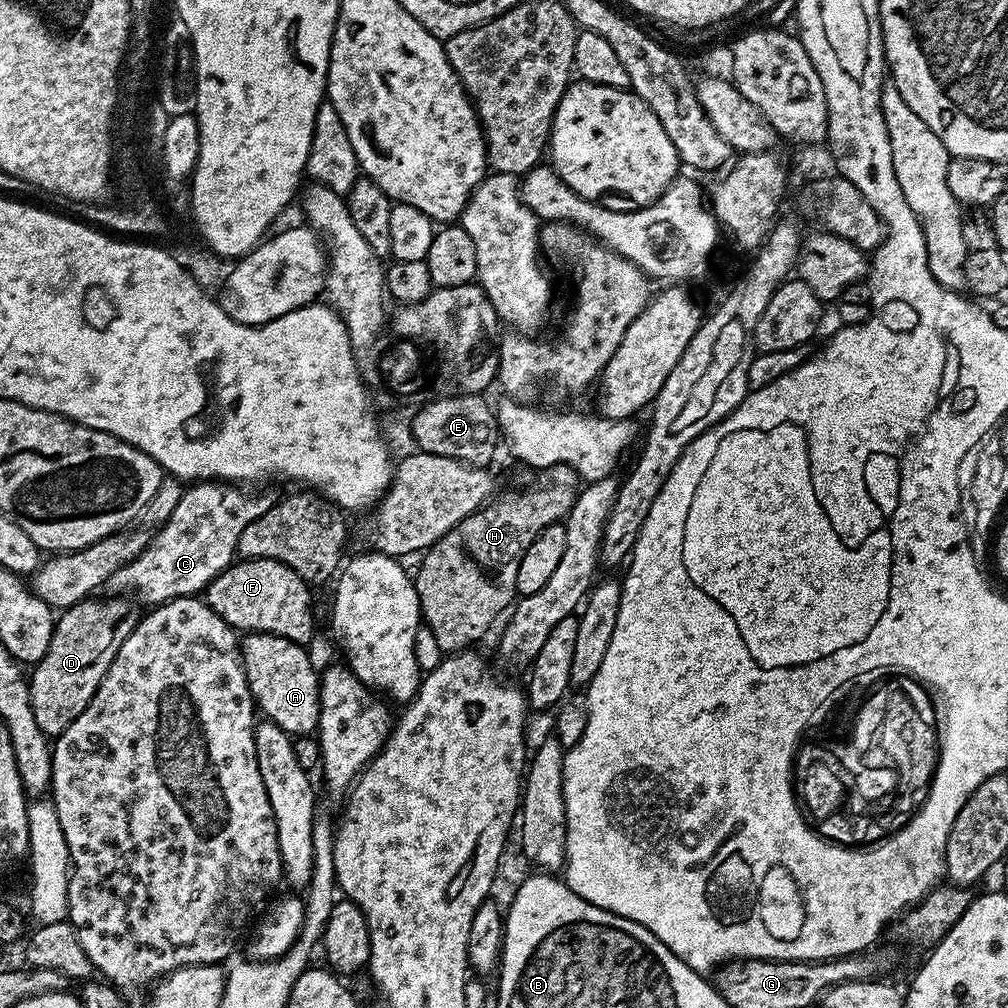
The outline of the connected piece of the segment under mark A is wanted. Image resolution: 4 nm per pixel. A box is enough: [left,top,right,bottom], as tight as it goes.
[240,632,320,738]

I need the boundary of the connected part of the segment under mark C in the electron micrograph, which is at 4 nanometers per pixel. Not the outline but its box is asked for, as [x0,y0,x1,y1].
[107,480,278,606]

